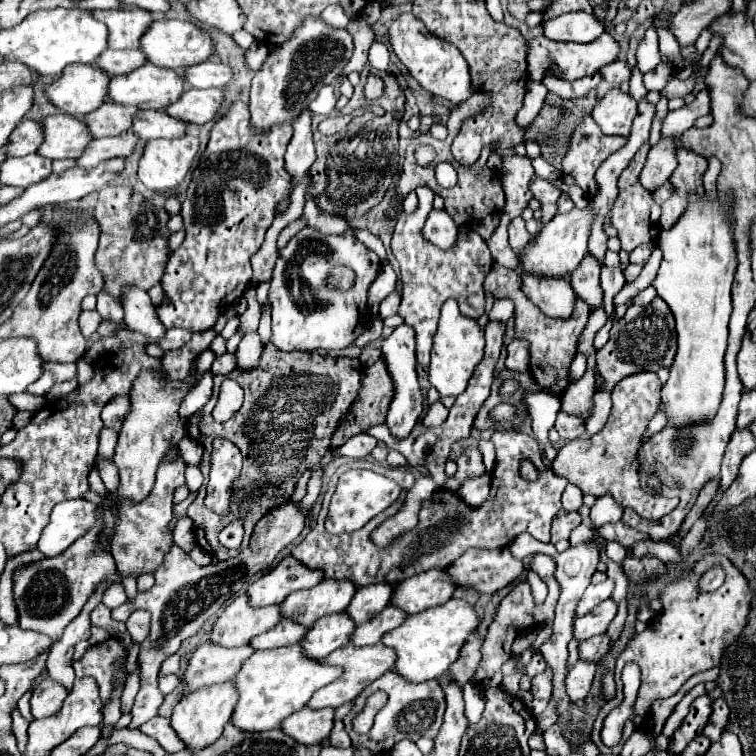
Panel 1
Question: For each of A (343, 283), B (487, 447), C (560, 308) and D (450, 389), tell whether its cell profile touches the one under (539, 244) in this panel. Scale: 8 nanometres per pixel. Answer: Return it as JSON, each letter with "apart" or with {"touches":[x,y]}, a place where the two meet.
{"A":"apart","B":"apart","C":{"touches":[543,276]},"D":"apart"}

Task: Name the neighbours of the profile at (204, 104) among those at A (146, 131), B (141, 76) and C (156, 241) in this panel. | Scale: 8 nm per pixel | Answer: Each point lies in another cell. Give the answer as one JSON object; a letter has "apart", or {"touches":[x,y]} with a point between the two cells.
{"A":{"touches":[179,118]},"B":{"touches":[177,100]},"C":"apart"}

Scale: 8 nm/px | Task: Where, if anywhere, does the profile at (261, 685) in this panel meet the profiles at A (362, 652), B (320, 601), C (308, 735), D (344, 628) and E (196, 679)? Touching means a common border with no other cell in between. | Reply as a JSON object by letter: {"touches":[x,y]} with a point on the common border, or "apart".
{"A":{"touches":[332,681]},"B":"apart","C":{"touches":[292,713]},"D":{"touches":[307,655]},"E":{"touches":[242,663]}}

